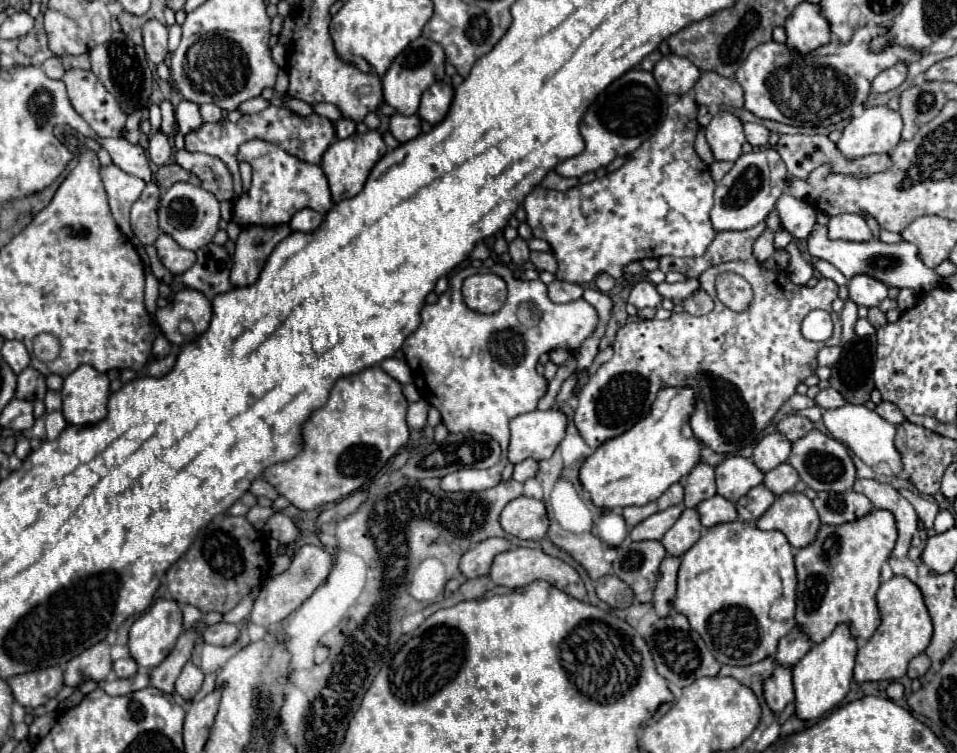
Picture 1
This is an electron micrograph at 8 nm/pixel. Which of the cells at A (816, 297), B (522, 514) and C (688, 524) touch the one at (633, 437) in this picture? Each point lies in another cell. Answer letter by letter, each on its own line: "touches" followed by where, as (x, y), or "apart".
A: touches (648, 409)
B: apart
C: apart

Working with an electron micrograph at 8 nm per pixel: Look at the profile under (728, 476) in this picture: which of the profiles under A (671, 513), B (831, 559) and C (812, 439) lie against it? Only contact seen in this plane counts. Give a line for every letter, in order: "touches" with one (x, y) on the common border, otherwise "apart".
A: apart
B: apart
C: apart

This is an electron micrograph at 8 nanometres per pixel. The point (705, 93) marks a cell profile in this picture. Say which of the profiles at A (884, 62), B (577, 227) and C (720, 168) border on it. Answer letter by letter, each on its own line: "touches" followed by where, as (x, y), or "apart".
A: touches (742, 91)
B: touches (694, 99)
C: apart

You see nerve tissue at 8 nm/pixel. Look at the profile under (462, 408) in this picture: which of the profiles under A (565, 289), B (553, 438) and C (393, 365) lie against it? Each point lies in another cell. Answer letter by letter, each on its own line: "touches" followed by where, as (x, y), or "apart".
A: touches (559, 302)
B: touches (510, 432)
C: touches (410, 368)

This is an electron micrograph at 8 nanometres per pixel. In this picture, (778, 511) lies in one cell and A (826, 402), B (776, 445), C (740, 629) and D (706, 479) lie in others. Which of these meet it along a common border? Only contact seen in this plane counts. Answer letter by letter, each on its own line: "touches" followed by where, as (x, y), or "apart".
A: apart
B: apart
C: touches (776, 530)
D: apart

